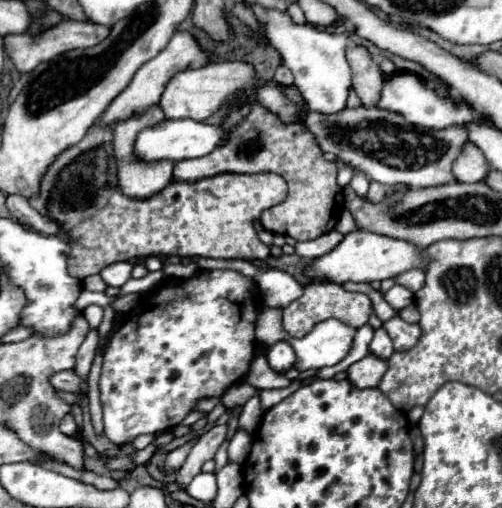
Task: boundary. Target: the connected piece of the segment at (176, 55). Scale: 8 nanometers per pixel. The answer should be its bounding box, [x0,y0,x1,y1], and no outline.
[102,31,210,125]

